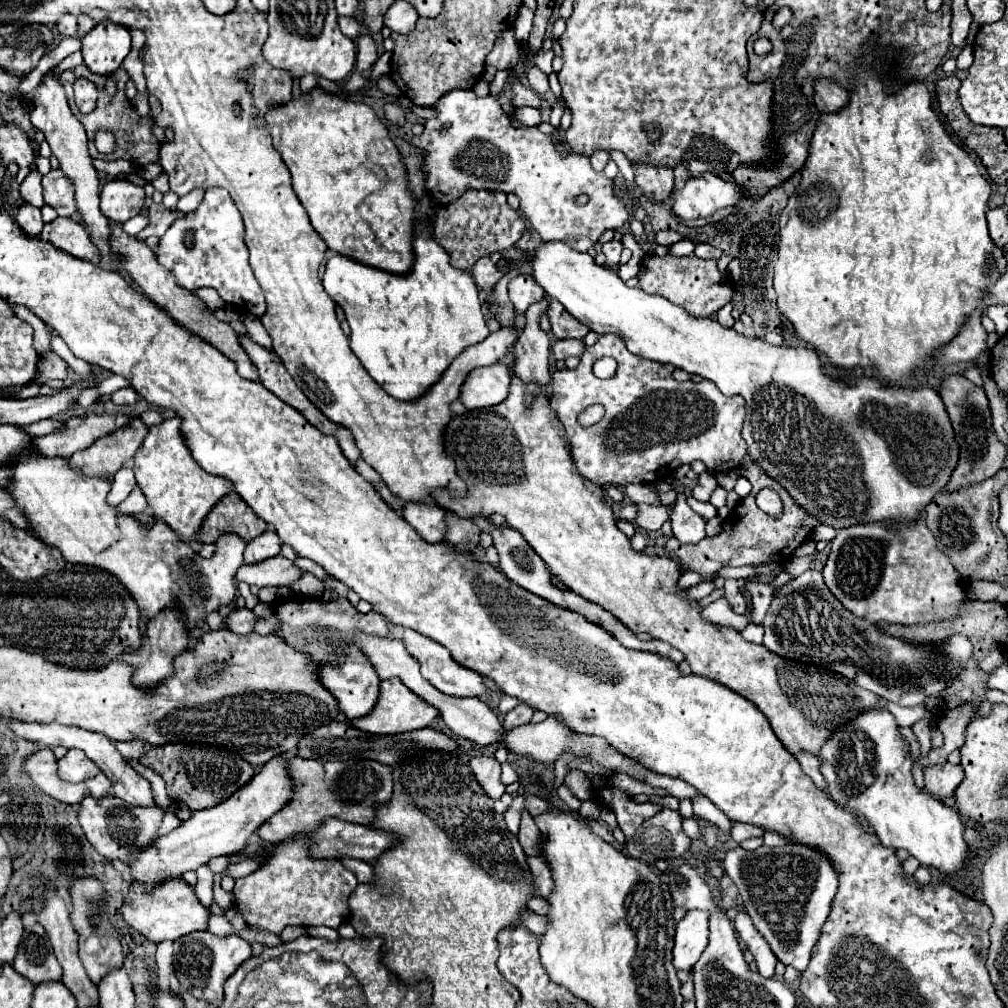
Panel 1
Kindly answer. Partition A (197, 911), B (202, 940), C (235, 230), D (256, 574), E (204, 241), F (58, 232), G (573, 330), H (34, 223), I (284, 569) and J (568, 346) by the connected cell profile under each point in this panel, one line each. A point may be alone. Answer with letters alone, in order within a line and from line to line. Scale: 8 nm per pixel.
A
B
C E
D I
F
G
H
J

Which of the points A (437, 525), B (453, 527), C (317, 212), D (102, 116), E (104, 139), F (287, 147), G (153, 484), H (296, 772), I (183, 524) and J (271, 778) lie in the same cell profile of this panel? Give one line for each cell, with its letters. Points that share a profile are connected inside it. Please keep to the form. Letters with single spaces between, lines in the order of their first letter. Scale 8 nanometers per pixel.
A
B
C F
D
E
G I
H
J

